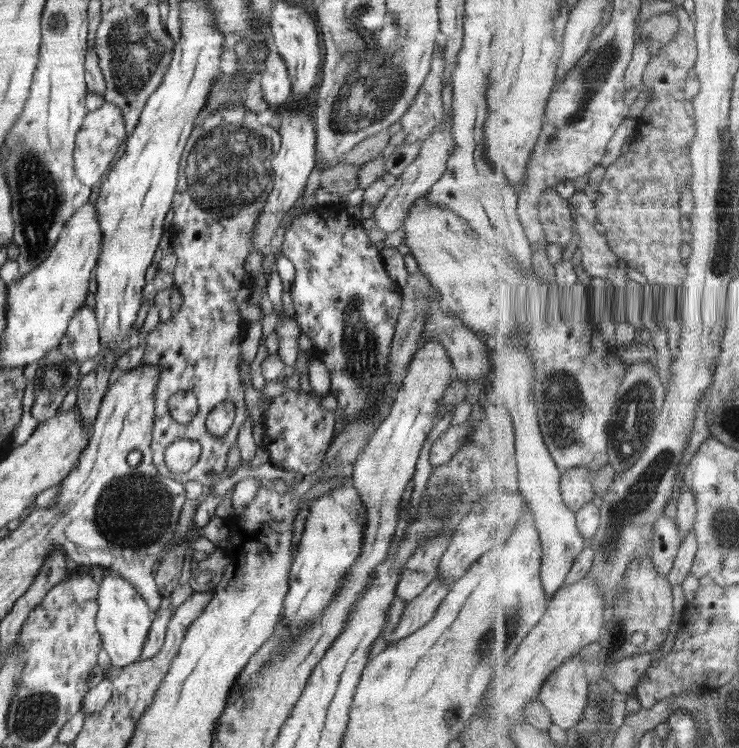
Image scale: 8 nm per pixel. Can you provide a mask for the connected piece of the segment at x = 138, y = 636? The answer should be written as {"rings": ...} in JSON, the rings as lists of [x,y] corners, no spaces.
{"rings":[[[104,568],[102,582],[98,585],[95,625],[102,638],[102,649],[110,656],[112,665],[117,668],[126,667],[138,661],[153,617],[150,607],[131,584],[111,569]]]}

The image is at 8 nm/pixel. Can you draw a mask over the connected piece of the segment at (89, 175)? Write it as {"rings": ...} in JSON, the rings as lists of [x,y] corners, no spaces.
{"rings":[[[105,101],[100,108],[87,113],[76,133],[73,150],[75,175],[82,184],[90,188],[98,186],[98,182],[107,174],[110,164],[114,162],[118,148],[124,144],[126,134],[122,111],[114,103]]]}

